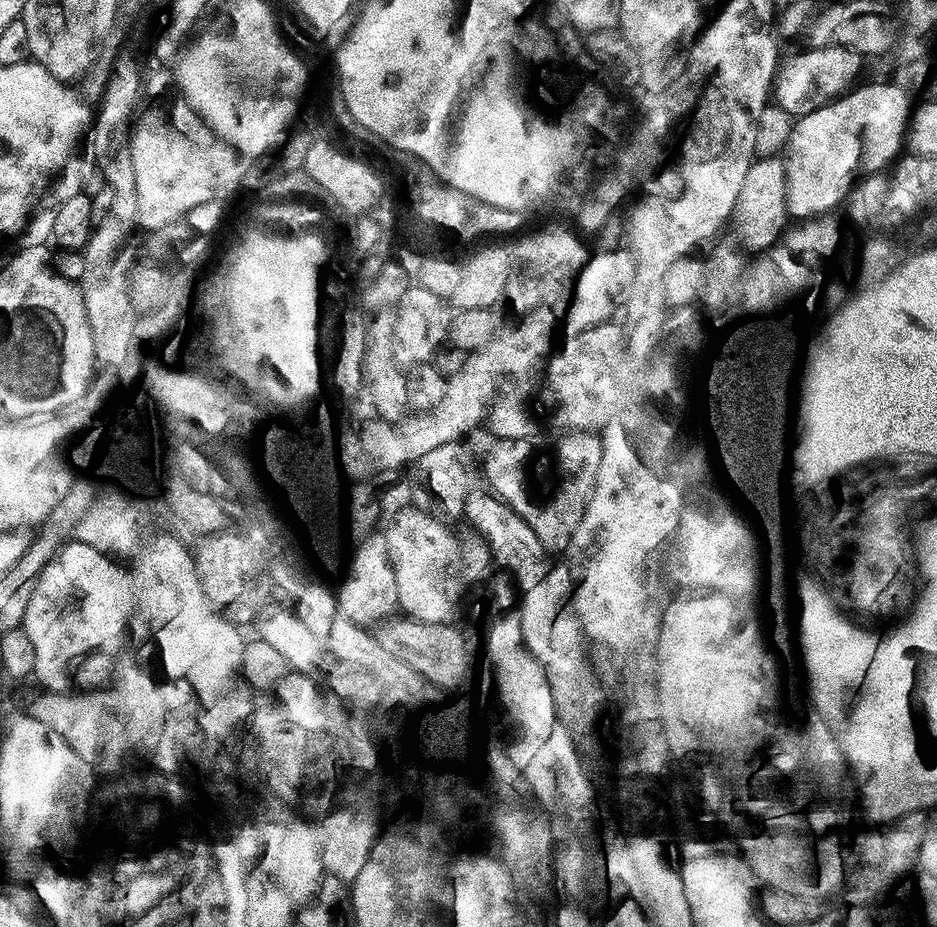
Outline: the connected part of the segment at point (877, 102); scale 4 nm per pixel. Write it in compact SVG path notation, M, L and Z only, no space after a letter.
M894 82L863 84L793 123L792 136L786 141L789 217L816 218L831 213L831 208L847 201L859 172L887 169L905 151L904 140L906 144L910 132L909 93Z

